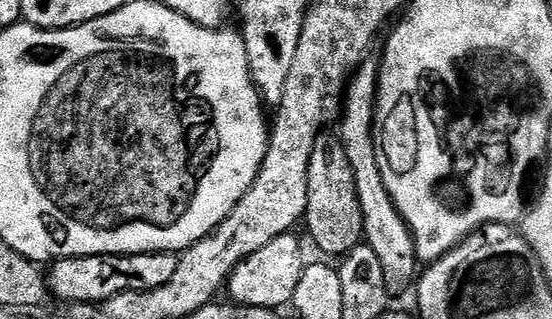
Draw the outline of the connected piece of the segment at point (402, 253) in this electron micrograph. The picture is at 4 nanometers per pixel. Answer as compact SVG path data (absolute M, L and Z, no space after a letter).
M363 62L350 77L344 92L344 110L340 115L340 138L348 153L348 162L352 165L352 173L356 177L356 193L360 193L360 209L364 217L365 246L380 257L380 265L384 269L384 281L388 285L388 293L392 297L402 295L415 286L420 275L420 260L416 253L414 234L396 205L384 181L378 164L379 148L374 145L374 102L378 100L378 68L377 62Z

